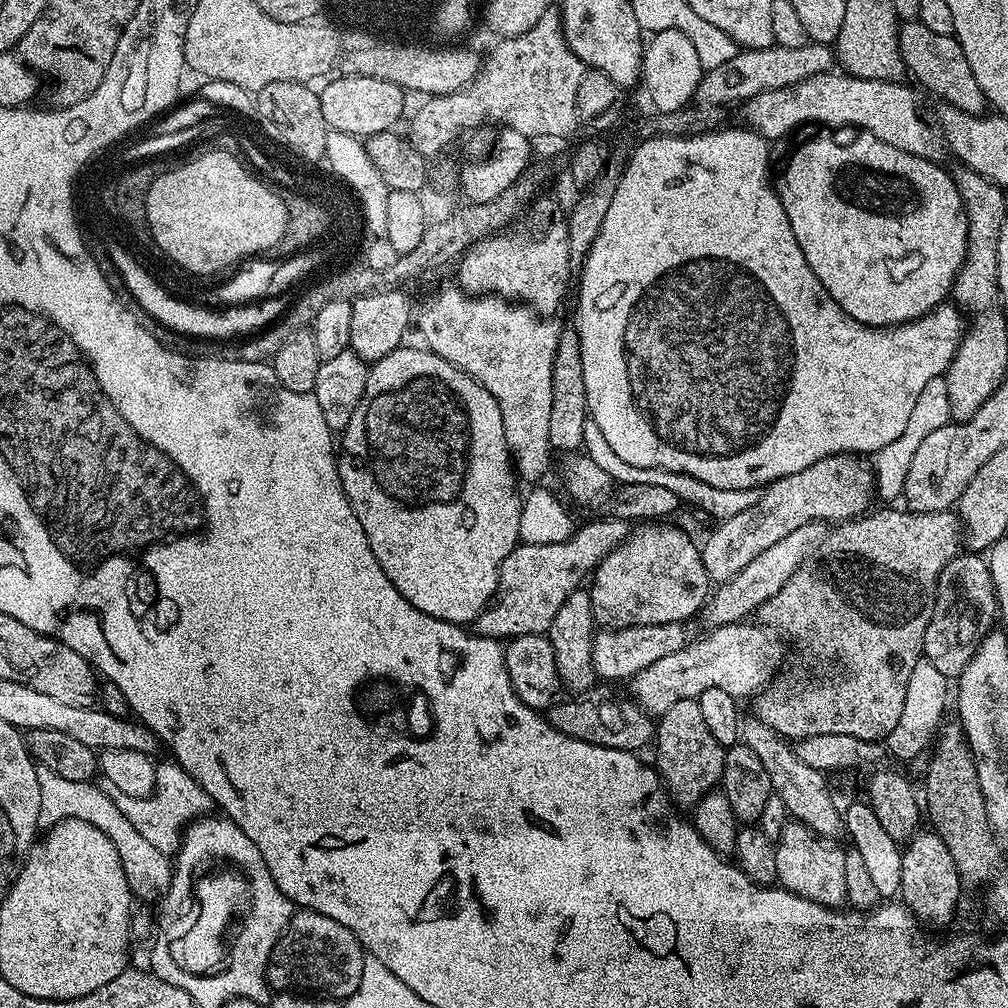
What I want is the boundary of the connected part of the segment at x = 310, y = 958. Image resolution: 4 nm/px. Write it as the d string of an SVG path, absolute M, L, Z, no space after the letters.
M313 908L293 911L284 928L284 933L277 938L272 952L268 955L268 967L266 969L266 984L276 992L295 992L297 994L311 994L317 998L345 1001L356 993L362 982L362 966L366 949L358 942L358 938L342 922L334 922L321 912L315 912Z

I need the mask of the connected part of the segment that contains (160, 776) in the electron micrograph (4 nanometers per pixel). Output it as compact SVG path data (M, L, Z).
M172 760L157 763L154 790L146 798L133 798L123 793L110 778L105 776L100 776L95 781L95 786L116 805L145 840L169 856L175 855L179 848L184 827L193 820L207 815L213 807L211 798L198 786L197 780Z

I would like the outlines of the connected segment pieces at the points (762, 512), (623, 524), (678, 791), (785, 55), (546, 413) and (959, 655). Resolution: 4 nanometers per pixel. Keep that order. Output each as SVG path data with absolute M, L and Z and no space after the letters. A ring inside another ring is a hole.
M850 452L822 458L814 462L814 466L806 466L806 470L798 470L798 474L790 474L768 485L750 510L742 510L742 514L736 514L734 518L719 521L716 529L702 540L700 549L709 581L721 585L734 578L746 570L762 550L770 550L774 542L782 542L782 538L798 530L798 526L806 526L815 520L843 522L865 515L873 507L872 496L874 500L878 481L873 465L864 460L867 459Z
M592 520L573 531L567 540L553 544L517 543L516 549L506 558L500 567L500 577L496 595L492 603L474 621L474 632L491 640L507 642L516 636L526 634L545 635L558 614L558 606L566 602L571 592L577 591L584 579L595 573L596 567L611 552L630 536L630 524L627 520ZM588 576L588 577L587 577Z
M696 699L674 702L674 706L670 706L670 710L655 721L655 748L654 767L669 797L677 805L695 806L706 793L721 783L726 749L720 745L718 738L714 738L714 734L710 734Z
M809 42L802 46L794 46L793 48L782 48L779 46L771 48L745 48L738 50L734 54L734 58L730 58L730 62L725 62L722 66L709 68L705 71L704 77L699 82L694 100L696 104L718 106L719 108L728 108L733 106L732 104L740 106L743 105L745 100L754 98L766 90L782 90L786 86L794 86L806 78L814 78L823 72L833 71L833 68L834 52L826 44L813 44Z
M453 286L453 288L444 288L441 292L436 292L424 304L424 309L419 309L418 324L420 320L420 336L428 351L438 354L438 358L446 358L446 362L450 362L450 366L454 366L458 370L462 370L470 378L474 378L487 392L492 395L494 402L498 402L498 410L502 410L502 430L506 430L506 446L508 447L508 455L512 457L513 469L521 481L536 480L532 482L540 482L544 475L548 472L548 467L552 464L553 449L550 447L548 439L550 438L550 404L554 402L554 386L552 379L554 378L554 356L558 350L558 338L562 331L562 324L559 319L540 316L531 308L511 300L503 300L501 296L477 296L475 298L468 295L463 288Z
M980 554L955 556L946 562L938 578L934 614L930 614L930 626L926 626L923 659L931 662L943 676L960 677L982 640L993 631L997 620L994 578L988 569L987 559Z

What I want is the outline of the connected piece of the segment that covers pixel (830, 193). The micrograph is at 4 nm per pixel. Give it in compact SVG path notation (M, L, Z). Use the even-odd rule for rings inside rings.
M860 132L853 136L856 137L845 144L840 140L831 140L828 136L816 136L813 140L798 145L784 168L784 177L780 184L778 180L778 195L786 210L786 218L790 218L790 230L794 230L794 238L798 238L798 246L802 246L802 254L806 254L810 270L814 270L818 282L822 282L830 298L834 298L834 302L838 302L838 306L846 314L850 314L850 318L871 328L886 329L894 324L908 324L927 312L933 312L949 299L956 275L964 264L968 249L968 215L964 209L962 194L958 192L953 173L940 168L944 166L937 161L906 154L906 150L898 150L898 146L882 142L882 138L874 138L872 132Z

